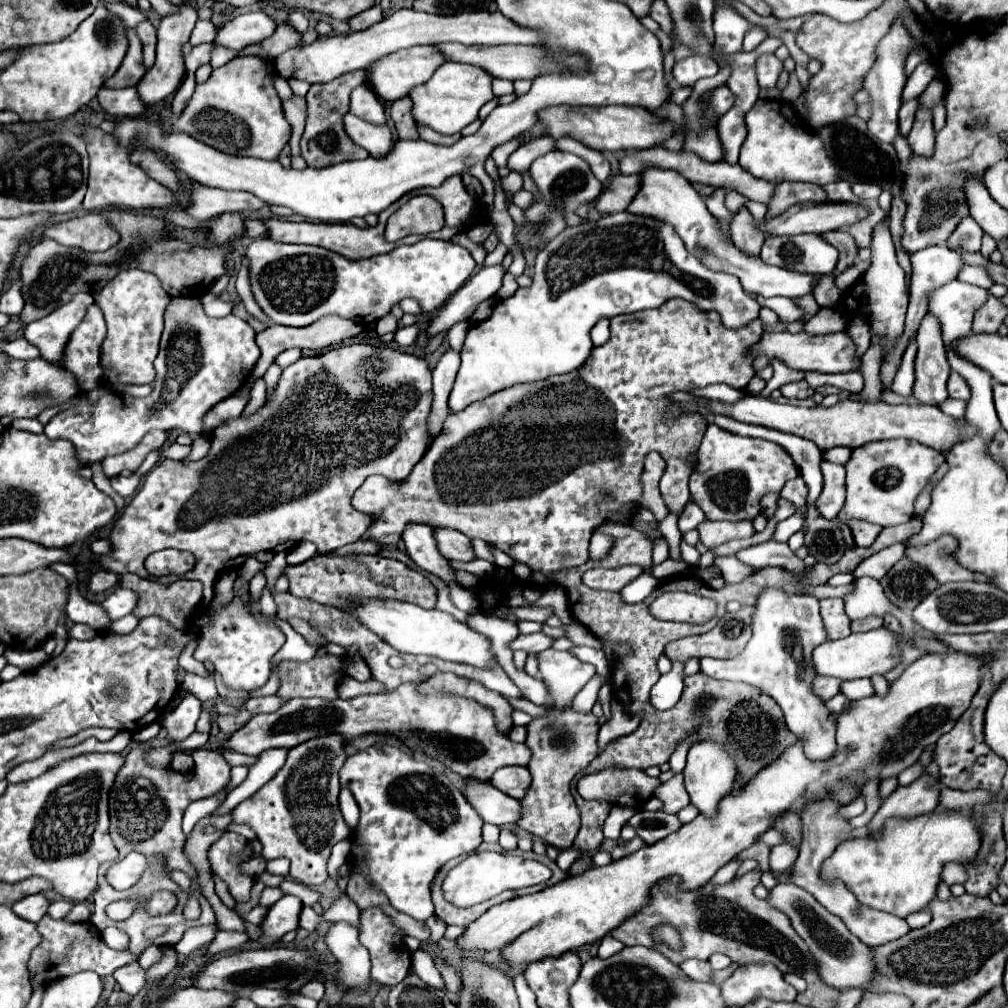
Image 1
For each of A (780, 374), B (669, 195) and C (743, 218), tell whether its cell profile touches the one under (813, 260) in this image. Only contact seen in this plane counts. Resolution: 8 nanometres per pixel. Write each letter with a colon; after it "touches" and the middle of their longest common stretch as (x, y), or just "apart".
A: apart
B: touches (784, 267)
C: touches (761, 246)

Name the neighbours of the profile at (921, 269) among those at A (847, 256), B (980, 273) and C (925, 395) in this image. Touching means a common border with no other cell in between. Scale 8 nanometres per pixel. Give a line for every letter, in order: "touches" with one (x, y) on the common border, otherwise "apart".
A: apart
B: touches (959, 271)
C: touches (920, 321)

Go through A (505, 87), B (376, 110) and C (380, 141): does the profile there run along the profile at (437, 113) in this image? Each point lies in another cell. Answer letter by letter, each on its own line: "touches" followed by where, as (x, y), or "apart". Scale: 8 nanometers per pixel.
A: touches (491, 88)
B: apart
C: apart

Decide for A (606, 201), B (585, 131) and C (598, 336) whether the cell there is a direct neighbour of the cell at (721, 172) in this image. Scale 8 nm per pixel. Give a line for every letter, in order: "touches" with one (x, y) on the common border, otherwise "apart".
A: touches (629, 174)
B: touches (644, 149)
C: apart

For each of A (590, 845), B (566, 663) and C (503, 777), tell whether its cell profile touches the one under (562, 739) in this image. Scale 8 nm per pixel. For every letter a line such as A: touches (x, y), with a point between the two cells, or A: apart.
A: touches (578, 812)
B: touches (557, 707)
C: touches (531, 781)

